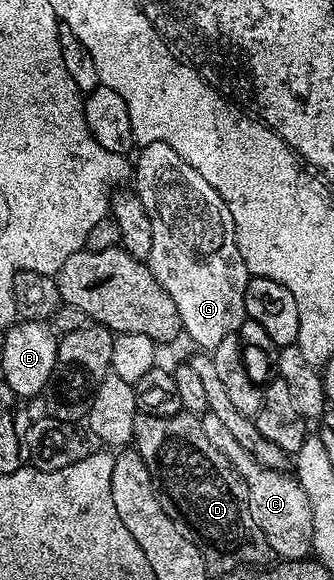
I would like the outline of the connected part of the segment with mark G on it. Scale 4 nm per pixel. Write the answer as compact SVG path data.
M148 143L137 155L138 160L135 158L132 163L132 187L152 225L152 253L148 260L150 272L156 281L160 281L164 293L172 297L176 313L180 313L185 338L190 338L198 346L195 348L212 349L220 345L224 337L238 335L242 323L247 322L244 289L252 276L244 265L244 257L240 257L232 213L228 213L224 197L220 197L220 193L216 193L216 189L212 189L212 185L208 185L208 181L204 181L204 177L200 177L200 173L196 173L196 169L192 169L192 165L172 149L172 145Z

